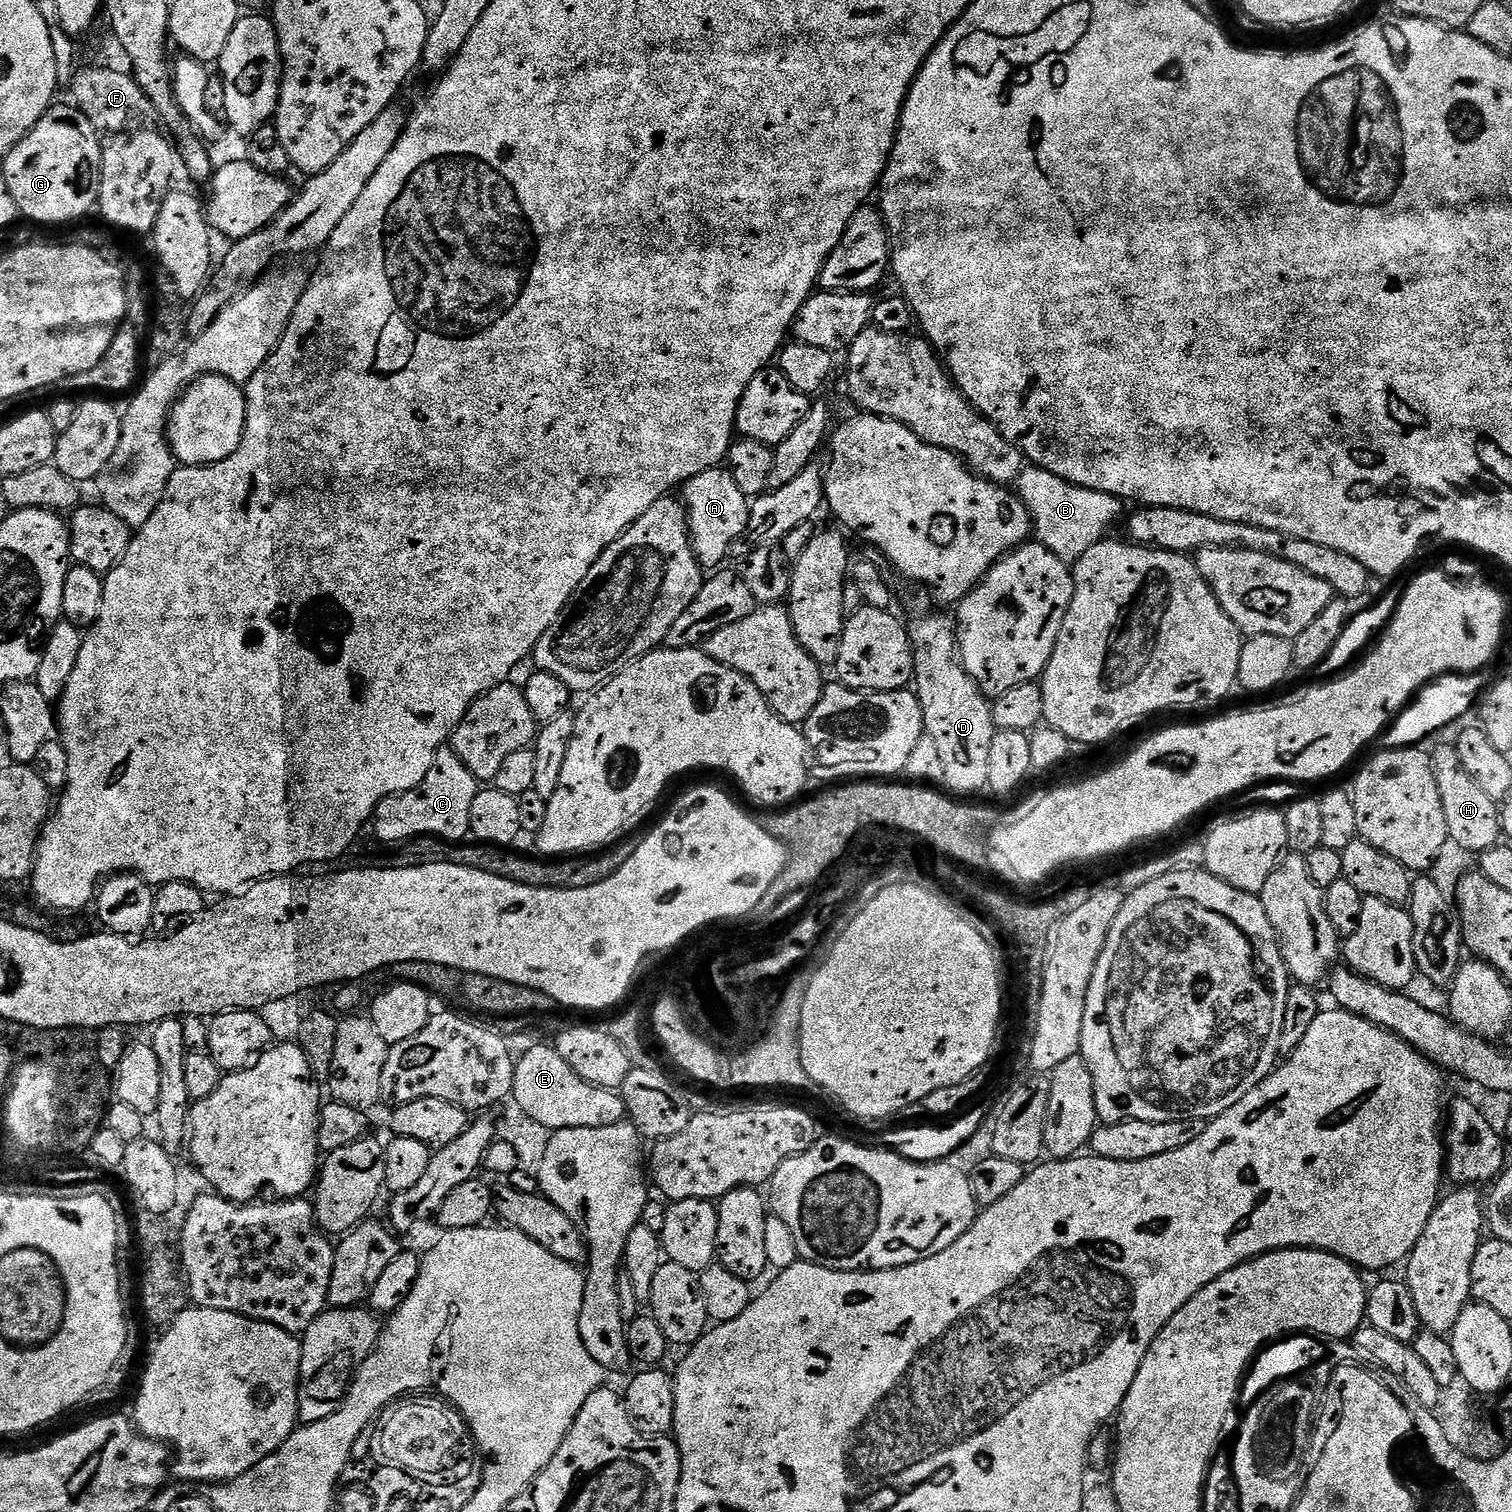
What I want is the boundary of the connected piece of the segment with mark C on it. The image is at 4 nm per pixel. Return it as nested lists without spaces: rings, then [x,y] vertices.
[[[450,746],[442,747],[434,758],[434,766],[430,766],[430,774],[422,778],[417,788],[387,796],[376,808],[376,836],[384,840],[380,842],[385,845],[399,844],[415,836],[439,836],[441,840],[463,841],[472,830],[470,806],[474,806],[477,791],[478,781],[474,774],[470,774],[462,758],[458,758]]]

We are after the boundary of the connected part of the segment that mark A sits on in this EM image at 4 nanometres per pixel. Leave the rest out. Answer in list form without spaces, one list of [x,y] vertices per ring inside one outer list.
[[[727,467],[711,468],[682,485],[682,502],[688,510],[688,534],[692,549],[696,551],[696,559],[700,567],[705,570],[716,570],[721,567],[724,559],[732,556],[732,547],[739,536],[743,536],[748,528],[750,518],[750,498],[740,489],[738,482],[734,482],[731,472]]]

